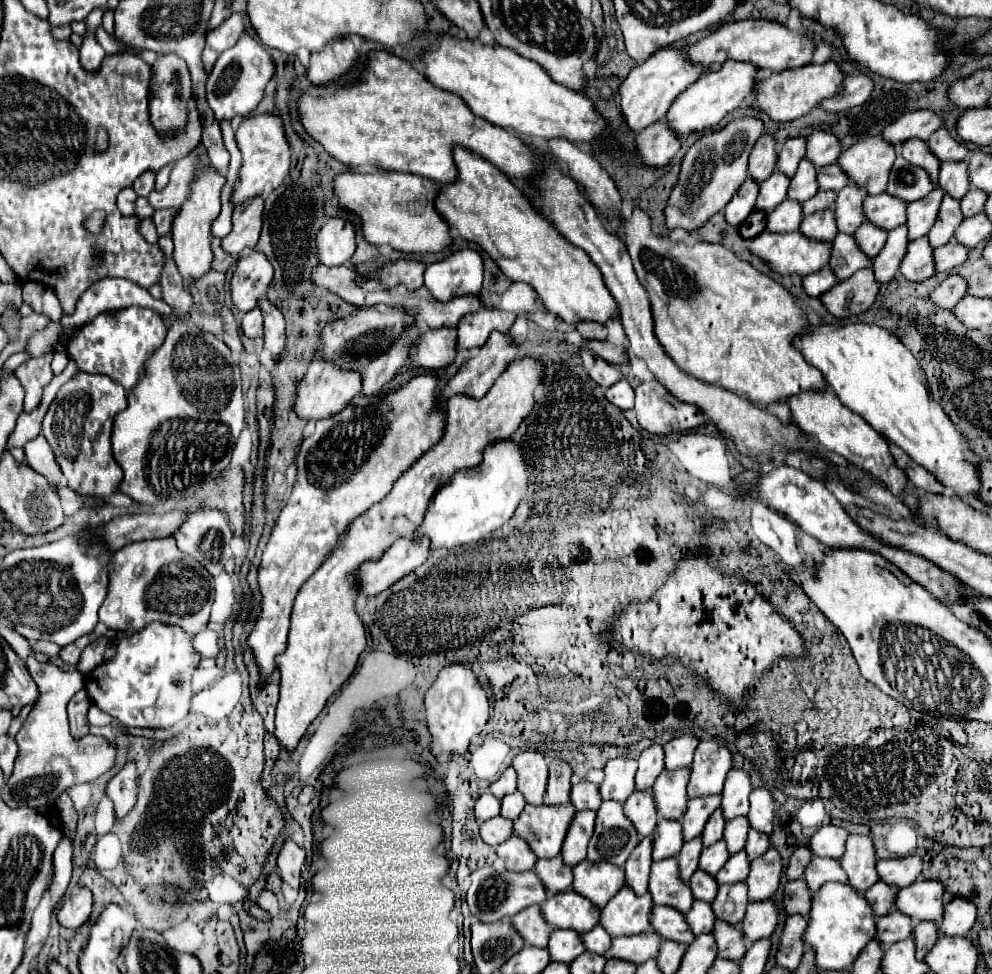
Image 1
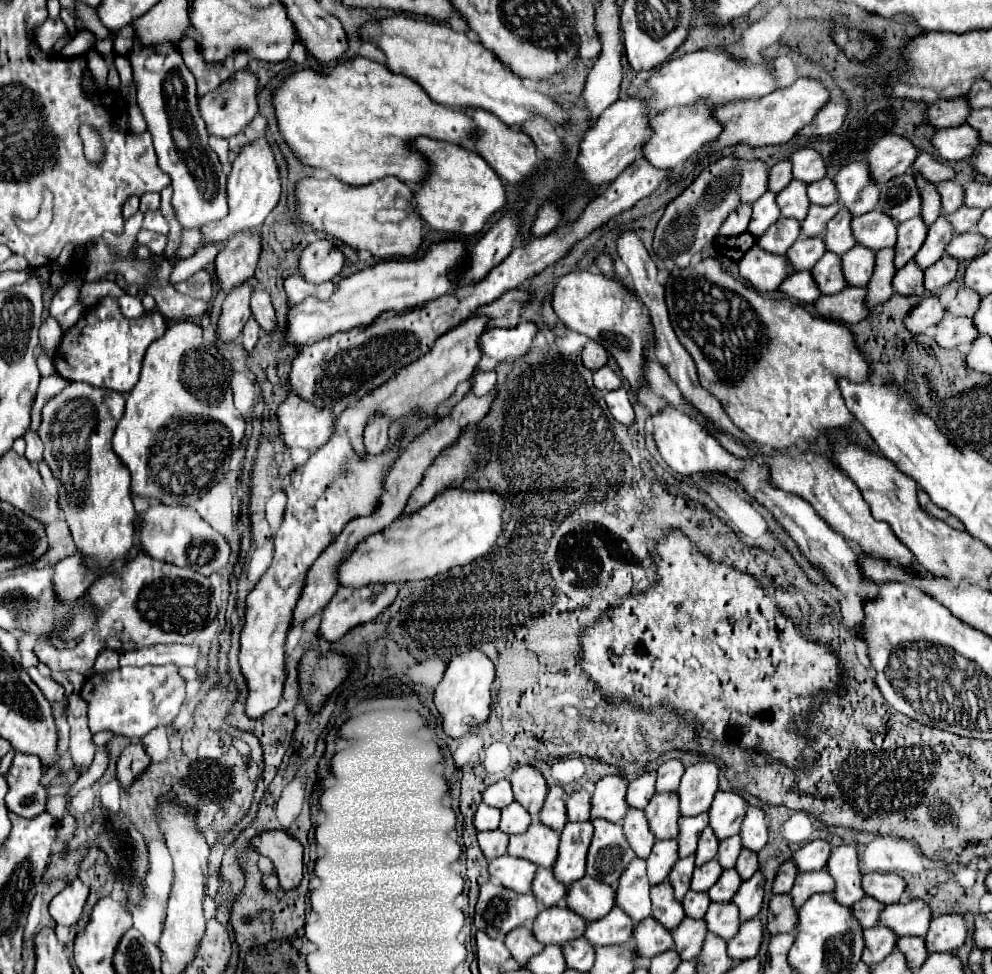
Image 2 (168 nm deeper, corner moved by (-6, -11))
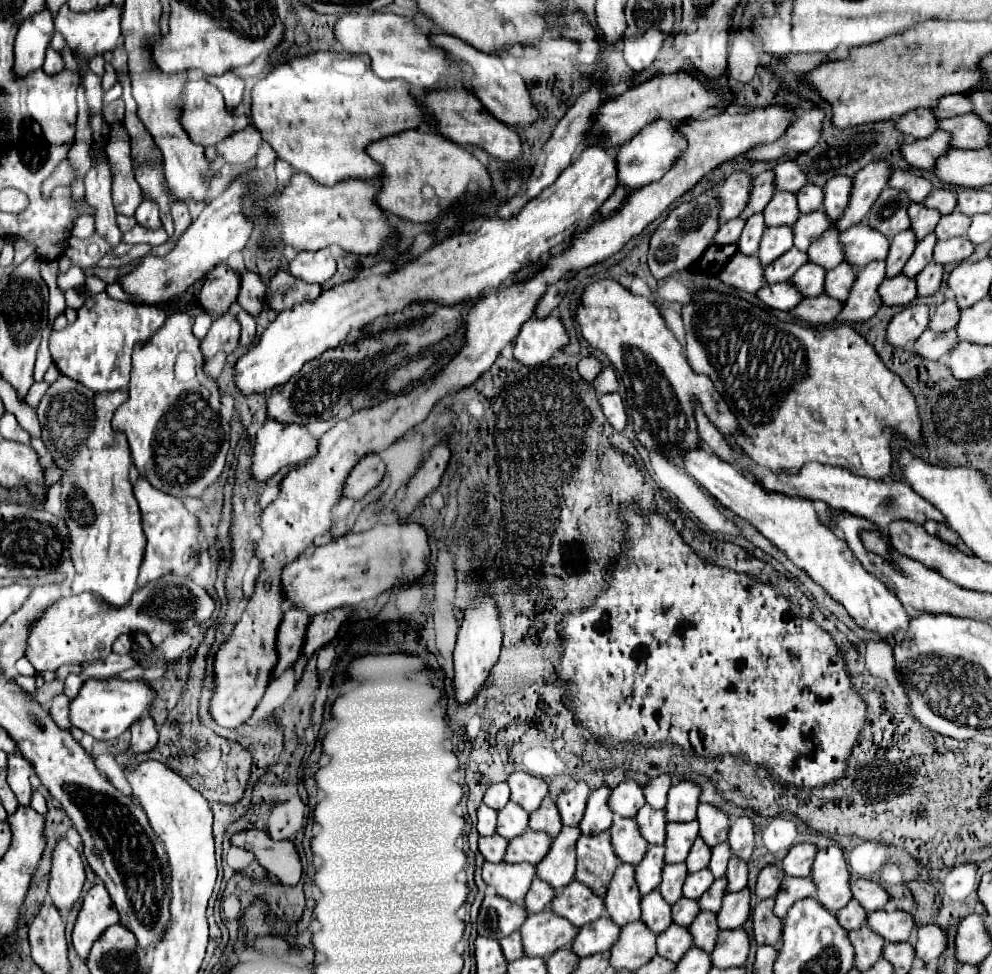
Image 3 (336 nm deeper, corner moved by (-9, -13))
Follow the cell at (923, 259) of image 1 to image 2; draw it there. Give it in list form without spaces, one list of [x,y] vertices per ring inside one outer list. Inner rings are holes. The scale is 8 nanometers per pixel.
[[[910,260],[904,268],[900,268],[892,280],[894,292],[902,296],[916,296],[924,294],[924,272],[916,266],[914,260]]]

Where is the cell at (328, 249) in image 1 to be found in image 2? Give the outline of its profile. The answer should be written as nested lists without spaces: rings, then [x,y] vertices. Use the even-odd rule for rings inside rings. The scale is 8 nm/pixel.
[[[328,238],[312,242],[300,256],[300,272],[312,284],[334,280],[346,264],[344,252]]]

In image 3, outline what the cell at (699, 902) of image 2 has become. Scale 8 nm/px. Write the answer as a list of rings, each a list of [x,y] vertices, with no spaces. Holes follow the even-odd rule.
[[[683,898],[673,908],[673,924],[677,924],[677,926],[689,926],[697,914],[699,914],[697,900]]]

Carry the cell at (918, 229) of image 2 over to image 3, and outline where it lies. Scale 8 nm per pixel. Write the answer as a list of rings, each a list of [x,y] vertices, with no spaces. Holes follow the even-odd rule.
[[[905,230],[905,232],[901,232],[901,234],[897,234],[893,238],[889,254],[887,254],[887,260],[885,260],[887,262],[887,272],[885,272],[887,278],[893,278],[903,270],[905,262],[909,260],[909,256],[915,250],[915,246],[917,246],[915,234],[911,230]]]

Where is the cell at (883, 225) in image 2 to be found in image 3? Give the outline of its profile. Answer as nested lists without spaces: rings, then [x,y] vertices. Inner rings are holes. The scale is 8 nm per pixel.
[[[863,222],[841,232],[839,242],[843,244],[845,262],[853,268],[863,268],[873,260],[885,260],[891,244],[883,234],[875,232]]]

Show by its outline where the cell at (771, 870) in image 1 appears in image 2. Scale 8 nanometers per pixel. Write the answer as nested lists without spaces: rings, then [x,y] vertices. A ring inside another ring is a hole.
[[[758,870],[750,880],[744,880],[732,902],[736,902],[736,906],[740,908],[742,922],[756,918],[764,904],[764,874]]]

